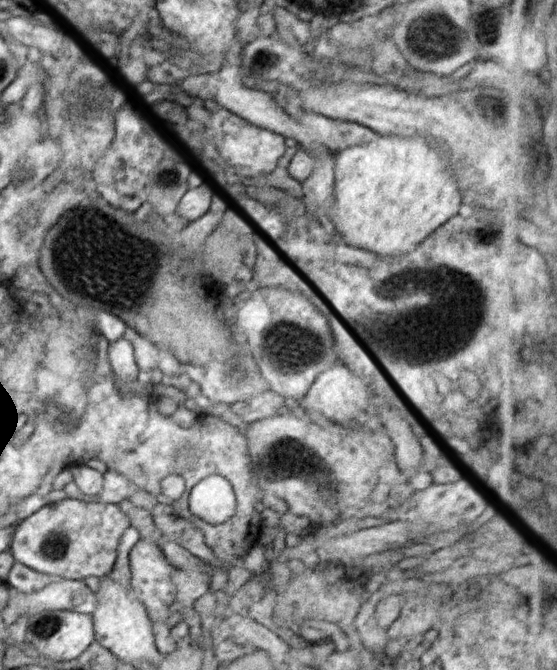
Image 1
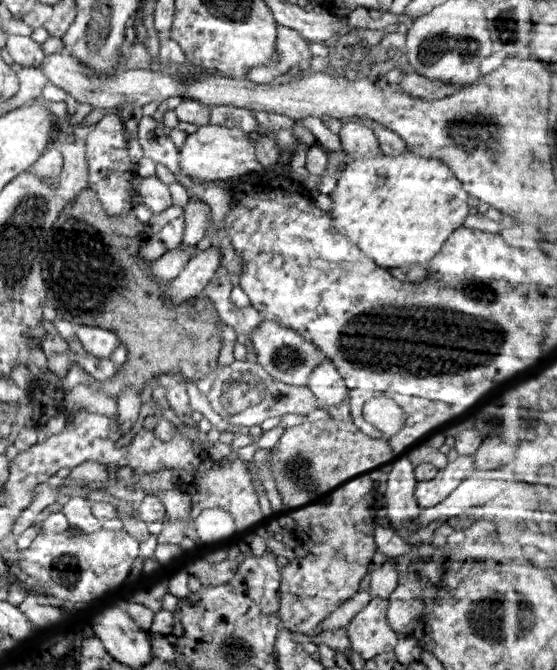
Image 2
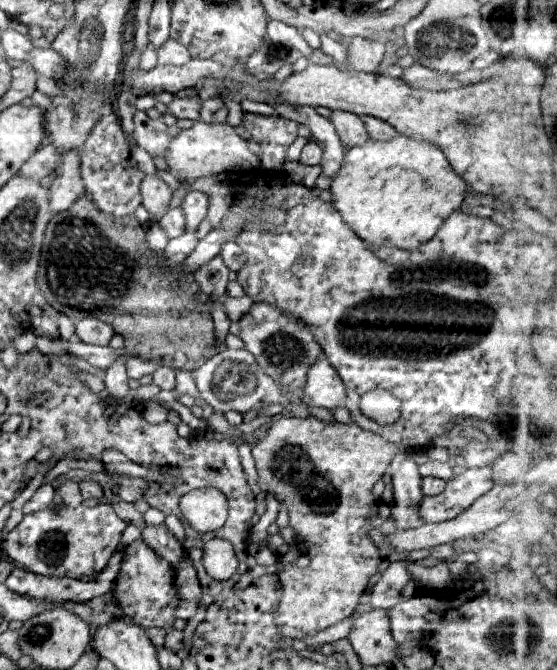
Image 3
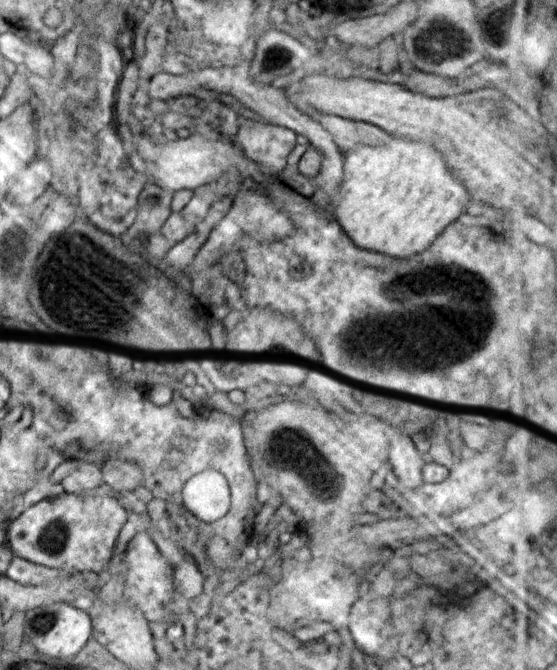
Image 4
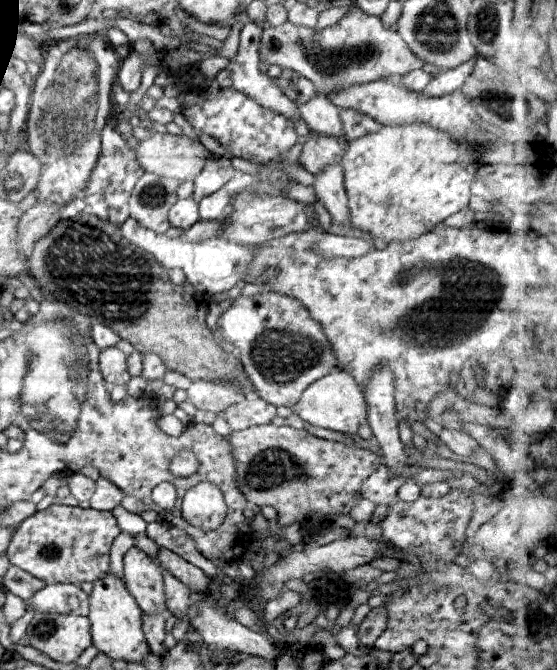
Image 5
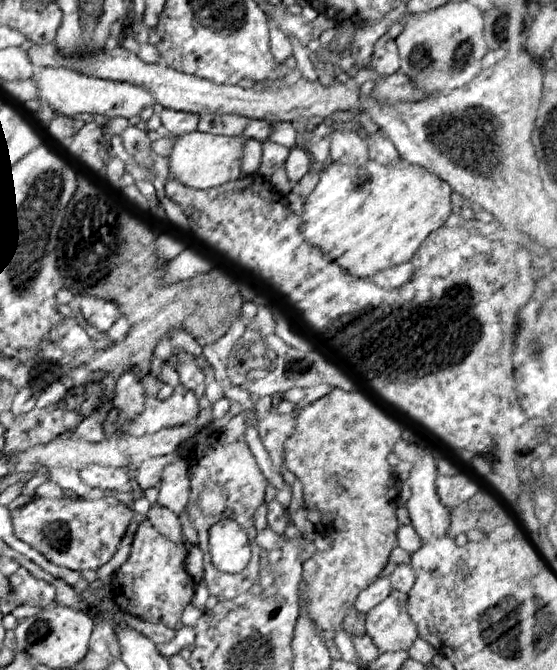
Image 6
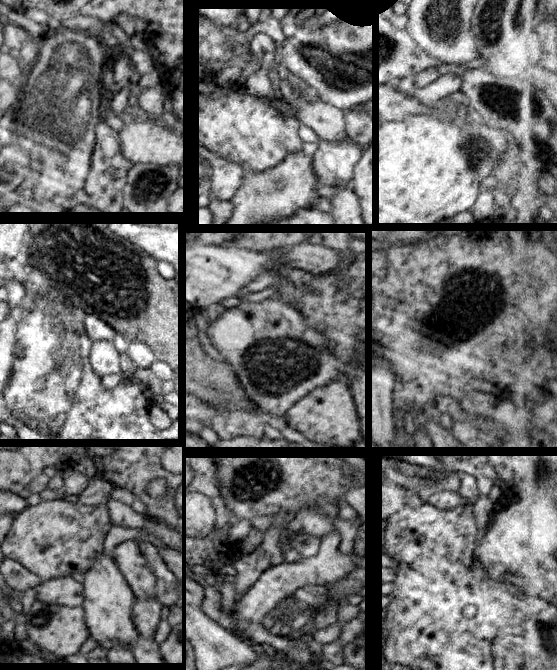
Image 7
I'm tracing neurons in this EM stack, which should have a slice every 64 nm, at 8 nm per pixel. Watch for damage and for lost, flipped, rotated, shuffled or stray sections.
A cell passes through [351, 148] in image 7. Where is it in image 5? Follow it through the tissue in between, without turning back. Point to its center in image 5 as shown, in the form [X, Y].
[318, 151]

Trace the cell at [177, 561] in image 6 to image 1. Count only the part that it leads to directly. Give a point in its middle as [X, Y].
[153, 581]

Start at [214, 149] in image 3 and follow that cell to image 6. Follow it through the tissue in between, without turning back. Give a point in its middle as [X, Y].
[204, 162]

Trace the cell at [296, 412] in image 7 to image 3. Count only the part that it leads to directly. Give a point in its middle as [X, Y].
[324, 387]

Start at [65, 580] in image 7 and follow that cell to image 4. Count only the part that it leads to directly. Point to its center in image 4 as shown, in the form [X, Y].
[20, 597]

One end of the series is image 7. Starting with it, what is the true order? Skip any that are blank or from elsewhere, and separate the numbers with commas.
7, 5, 1, 4, 3, 2, 6

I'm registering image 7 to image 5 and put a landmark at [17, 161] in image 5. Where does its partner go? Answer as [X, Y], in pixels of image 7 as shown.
[13, 150]

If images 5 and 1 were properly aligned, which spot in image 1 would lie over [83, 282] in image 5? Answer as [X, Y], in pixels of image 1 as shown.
[92, 273]

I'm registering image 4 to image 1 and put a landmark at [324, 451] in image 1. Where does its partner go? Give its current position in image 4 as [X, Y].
[319, 442]

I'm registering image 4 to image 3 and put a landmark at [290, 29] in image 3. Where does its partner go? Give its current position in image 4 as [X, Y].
[289, 36]

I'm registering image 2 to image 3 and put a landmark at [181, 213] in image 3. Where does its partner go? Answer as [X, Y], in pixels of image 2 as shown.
[185, 219]

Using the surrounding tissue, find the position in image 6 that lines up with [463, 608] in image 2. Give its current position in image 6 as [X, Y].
[479, 619]

